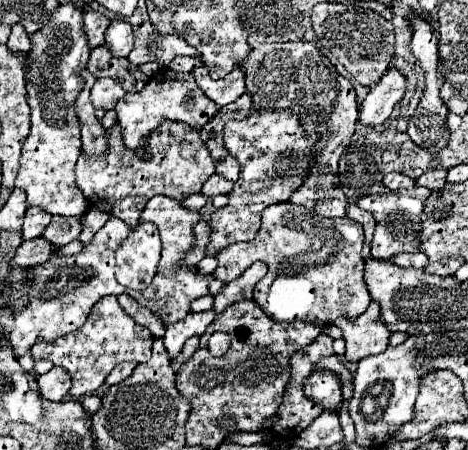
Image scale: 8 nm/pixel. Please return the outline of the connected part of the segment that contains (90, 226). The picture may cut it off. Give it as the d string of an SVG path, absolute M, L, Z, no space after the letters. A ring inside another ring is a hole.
M90 208L90 210L86 212L86 216L84 216L84 230L82 230L82 234L80 234L80 240L82 240L82 242L90 242L90 238L94 238L94 234L106 224L108 218L110 218L110 216L108 216L106 212L100 212L100 210L96 210L96 208Z

